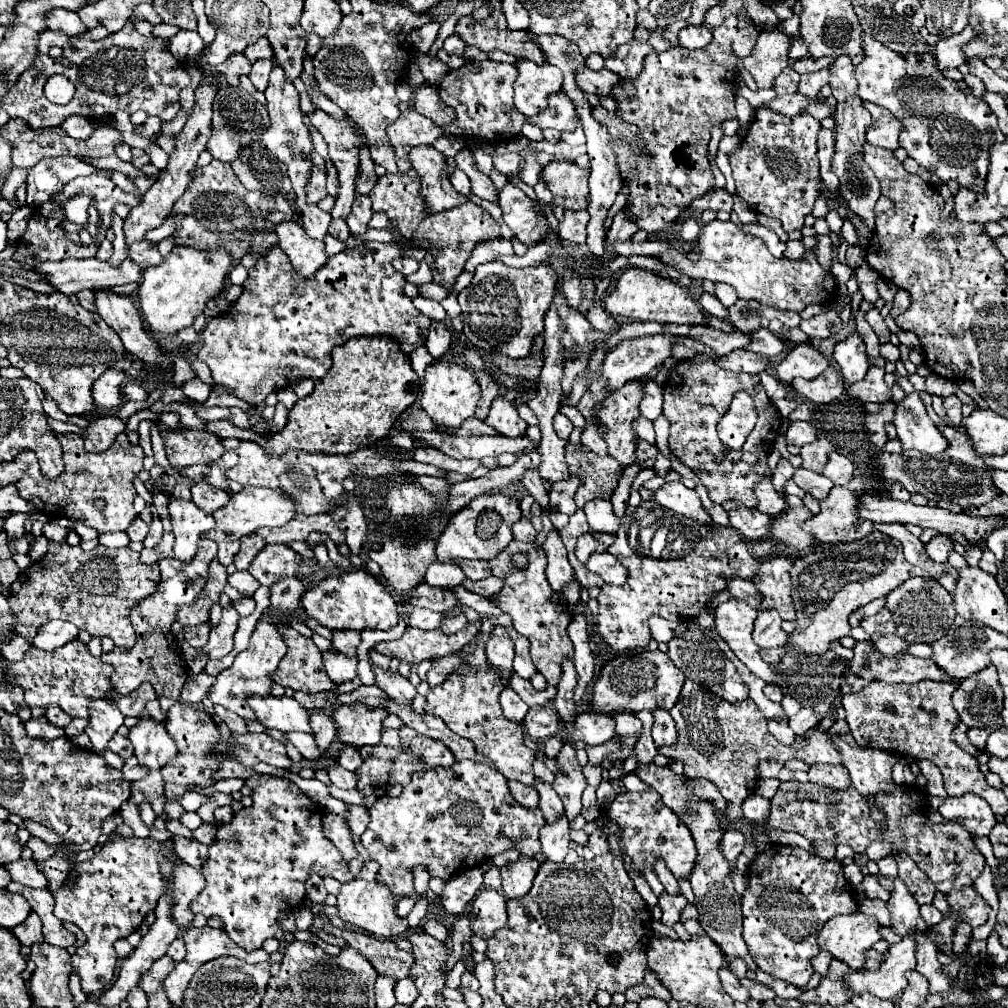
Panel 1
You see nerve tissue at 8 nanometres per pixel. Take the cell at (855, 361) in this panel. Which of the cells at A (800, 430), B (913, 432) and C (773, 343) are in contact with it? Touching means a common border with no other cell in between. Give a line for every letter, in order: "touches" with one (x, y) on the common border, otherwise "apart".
A: apart
B: apart
C: apart

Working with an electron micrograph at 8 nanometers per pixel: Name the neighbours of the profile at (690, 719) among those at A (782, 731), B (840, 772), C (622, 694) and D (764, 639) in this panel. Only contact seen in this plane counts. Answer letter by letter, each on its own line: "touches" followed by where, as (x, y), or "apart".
A: touches (776, 738)
B: touches (826, 763)
C: touches (678, 695)
D: apart

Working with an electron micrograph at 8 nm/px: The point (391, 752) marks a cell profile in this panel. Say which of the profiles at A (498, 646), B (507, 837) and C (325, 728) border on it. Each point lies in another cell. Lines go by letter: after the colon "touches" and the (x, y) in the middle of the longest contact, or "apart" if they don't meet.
A: apart
B: touches (427, 770)
C: apart

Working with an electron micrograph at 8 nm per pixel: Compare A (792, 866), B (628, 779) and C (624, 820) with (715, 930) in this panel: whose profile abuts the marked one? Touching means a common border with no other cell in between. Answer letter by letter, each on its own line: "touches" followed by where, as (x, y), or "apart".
A: touches (742, 935)
B: touches (641, 780)
C: touches (682, 824)

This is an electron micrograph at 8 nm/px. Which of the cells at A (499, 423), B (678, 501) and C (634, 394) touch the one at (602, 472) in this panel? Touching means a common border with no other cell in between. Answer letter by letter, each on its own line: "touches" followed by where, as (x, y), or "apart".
A: apart
B: apart
C: touches (616, 460)

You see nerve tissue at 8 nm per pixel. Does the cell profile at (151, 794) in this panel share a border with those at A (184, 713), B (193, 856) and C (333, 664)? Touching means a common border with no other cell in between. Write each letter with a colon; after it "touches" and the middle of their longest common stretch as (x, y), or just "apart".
A: touches (163, 785)
B: apart
C: apart

